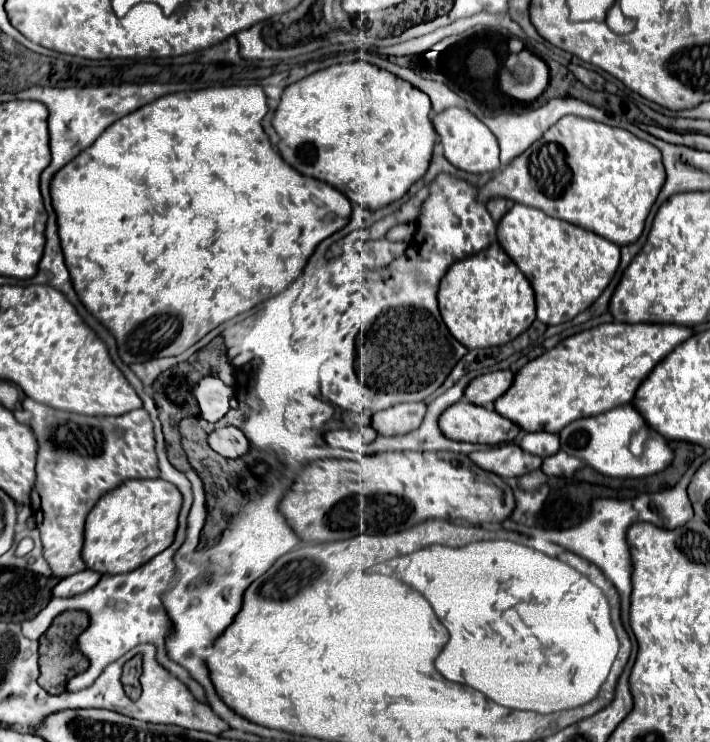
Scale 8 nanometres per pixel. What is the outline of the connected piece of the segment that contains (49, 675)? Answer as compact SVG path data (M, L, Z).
M65 610L51 622L47 632L41 636L41 640L39 640L39 668L41 668L39 686L45 688L49 694L65 692L67 680L71 680L75 674L85 672L85 668L89 666L87 660L83 658L83 654L77 652L77 636L85 630L87 624L89 622L87 622L85 612Z

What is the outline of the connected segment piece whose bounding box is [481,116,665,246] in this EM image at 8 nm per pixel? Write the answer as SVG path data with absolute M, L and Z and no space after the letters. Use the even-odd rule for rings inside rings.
M563 116L537 142L533 142L513 162L503 166L481 188L481 200L489 200L501 194L503 198L511 198L519 204L539 208L553 218L561 218L569 224L595 232L617 246L625 246L641 236L645 218L663 182L665 182L665 170L661 164L661 152L649 142L633 136L623 128L613 128L579 116Z

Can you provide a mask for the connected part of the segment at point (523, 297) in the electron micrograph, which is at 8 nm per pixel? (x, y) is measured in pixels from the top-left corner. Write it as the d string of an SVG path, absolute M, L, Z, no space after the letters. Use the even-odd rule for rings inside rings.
M497 242L479 254L455 262L439 284L437 302L449 332L465 348L503 346L535 320L533 288Z

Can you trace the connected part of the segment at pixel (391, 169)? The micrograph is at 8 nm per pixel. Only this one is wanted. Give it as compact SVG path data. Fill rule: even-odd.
M365 60L329 66L317 70L283 90L273 114L273 128L279 134L279 152L283 160L303 176L317 178L345 192L351 202L377 210L401 198L409 186L419 180L431 160L435 130L429 120L431 100L413 84L389 74Z

